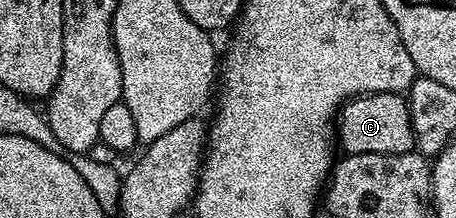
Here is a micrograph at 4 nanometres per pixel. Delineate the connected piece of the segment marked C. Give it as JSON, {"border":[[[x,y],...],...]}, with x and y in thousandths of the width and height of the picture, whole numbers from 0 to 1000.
{"border":[[[798,427],[789,445],[765,450],[737,541],[737,647],[759,711],[877,711],[901,697],[908,683],[908,606],[893,450],[882,427]]]}

